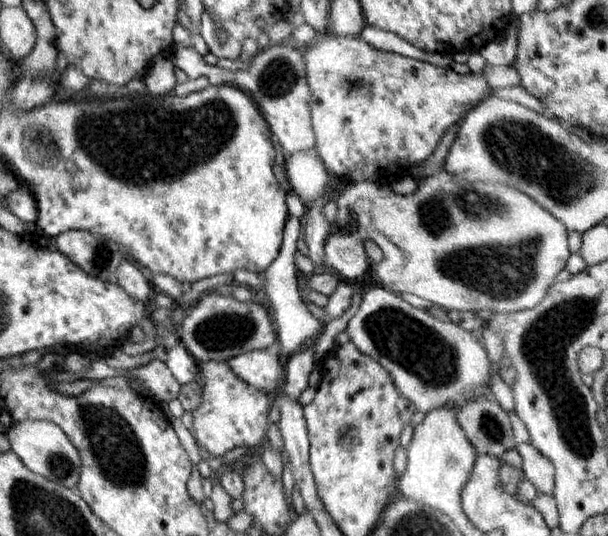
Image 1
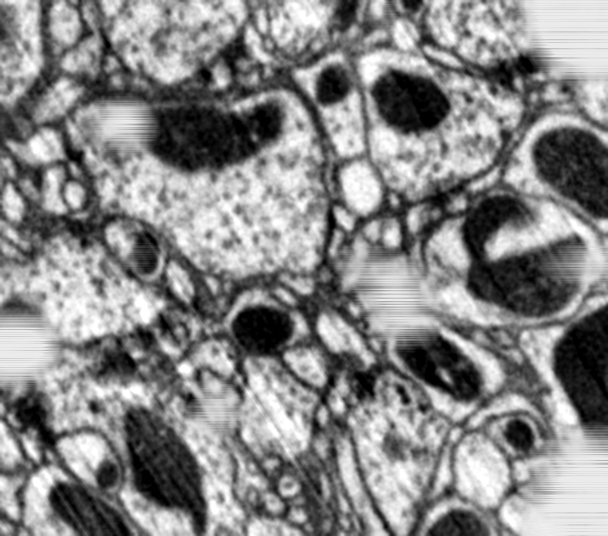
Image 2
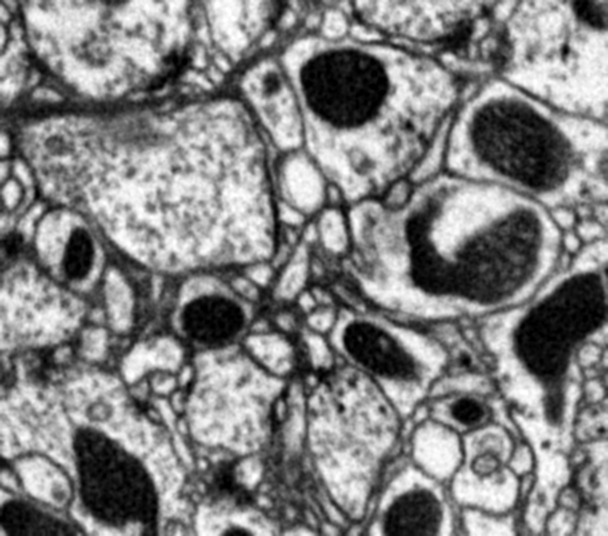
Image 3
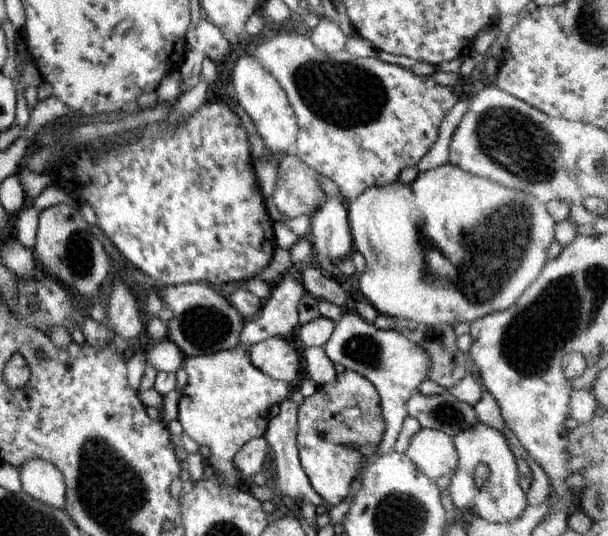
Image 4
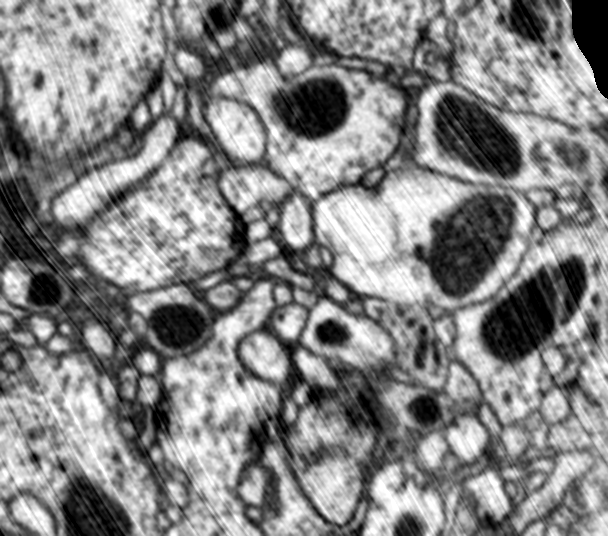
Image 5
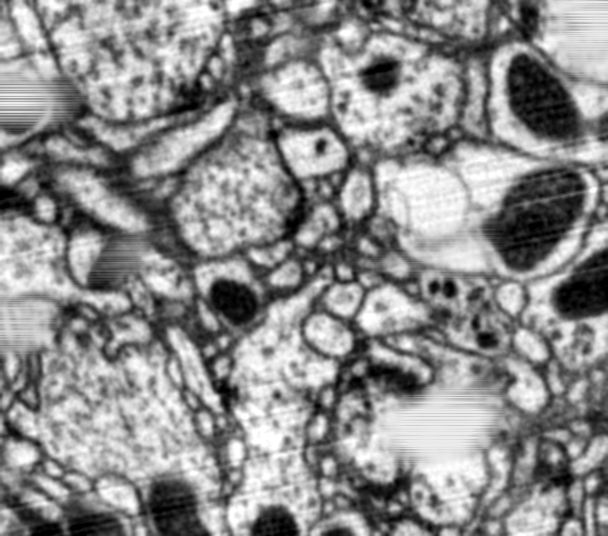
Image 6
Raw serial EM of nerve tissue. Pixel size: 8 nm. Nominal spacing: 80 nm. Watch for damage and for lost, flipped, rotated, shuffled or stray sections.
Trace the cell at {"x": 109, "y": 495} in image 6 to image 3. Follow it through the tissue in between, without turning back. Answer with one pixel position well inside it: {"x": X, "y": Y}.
{"x": 43, "y": 480}

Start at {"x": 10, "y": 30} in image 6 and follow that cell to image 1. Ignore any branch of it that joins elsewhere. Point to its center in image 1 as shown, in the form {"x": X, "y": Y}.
{"x": 13, "y": 24}

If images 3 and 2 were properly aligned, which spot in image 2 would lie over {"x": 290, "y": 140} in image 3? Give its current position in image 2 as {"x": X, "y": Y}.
{"x": 346, "y": 145}

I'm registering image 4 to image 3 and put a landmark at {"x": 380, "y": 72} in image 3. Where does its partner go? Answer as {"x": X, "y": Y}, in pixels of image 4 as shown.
{"x": 384, "y": 86}

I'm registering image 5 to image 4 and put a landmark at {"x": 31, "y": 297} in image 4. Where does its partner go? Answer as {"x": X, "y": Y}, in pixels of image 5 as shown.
{"x": 6, "y": 318}

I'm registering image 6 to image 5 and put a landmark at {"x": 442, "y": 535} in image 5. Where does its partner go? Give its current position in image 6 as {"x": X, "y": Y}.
{"x": 499, "y": 498}

